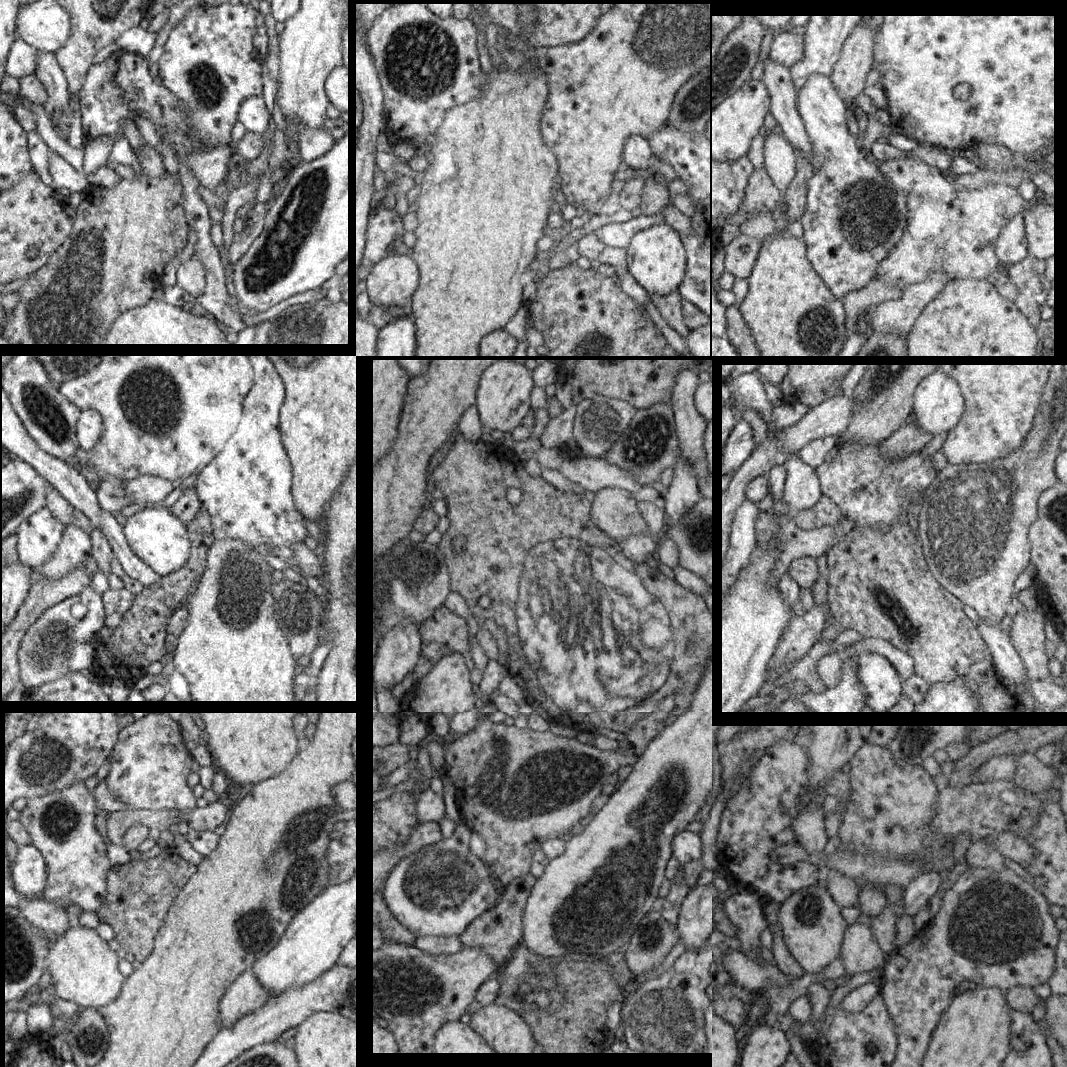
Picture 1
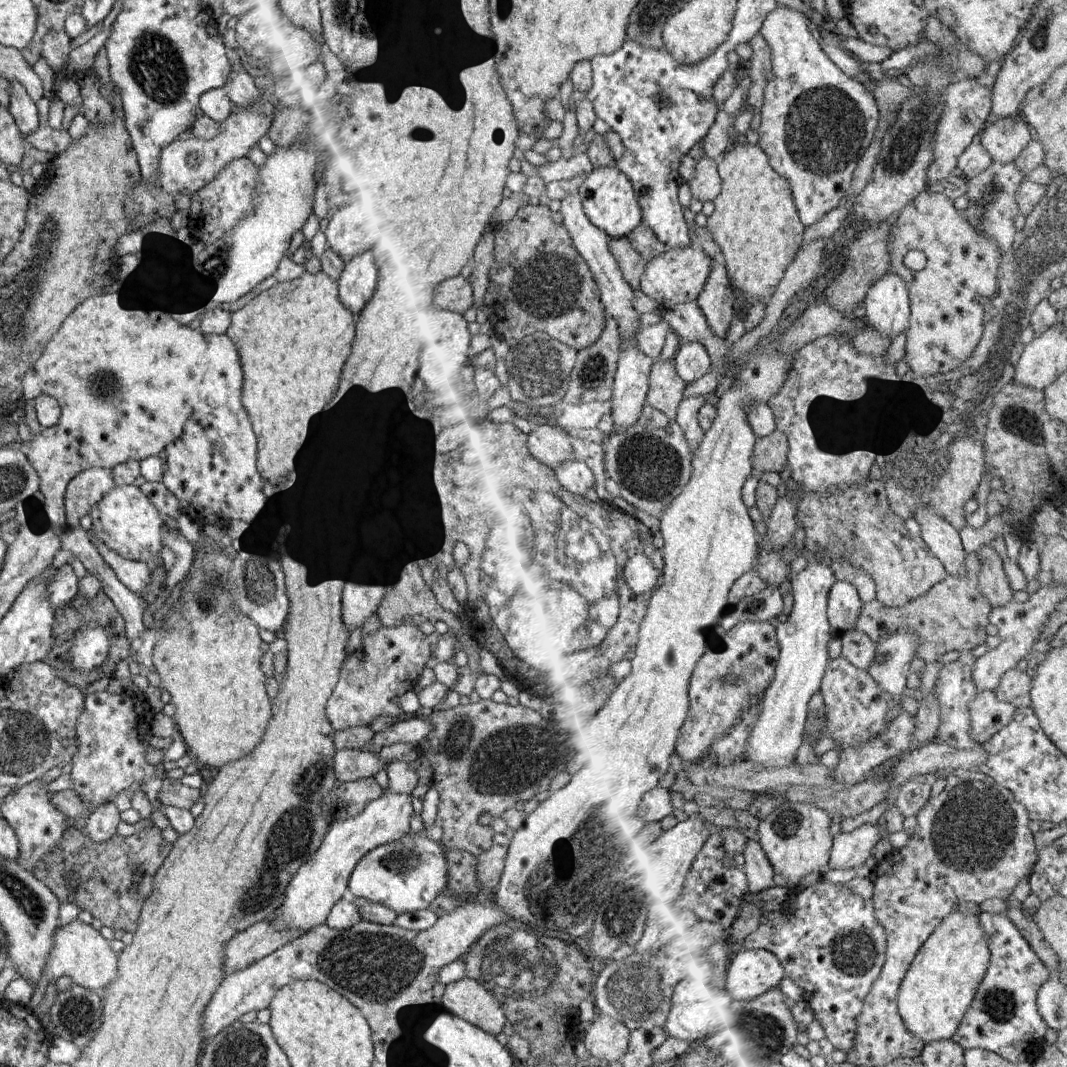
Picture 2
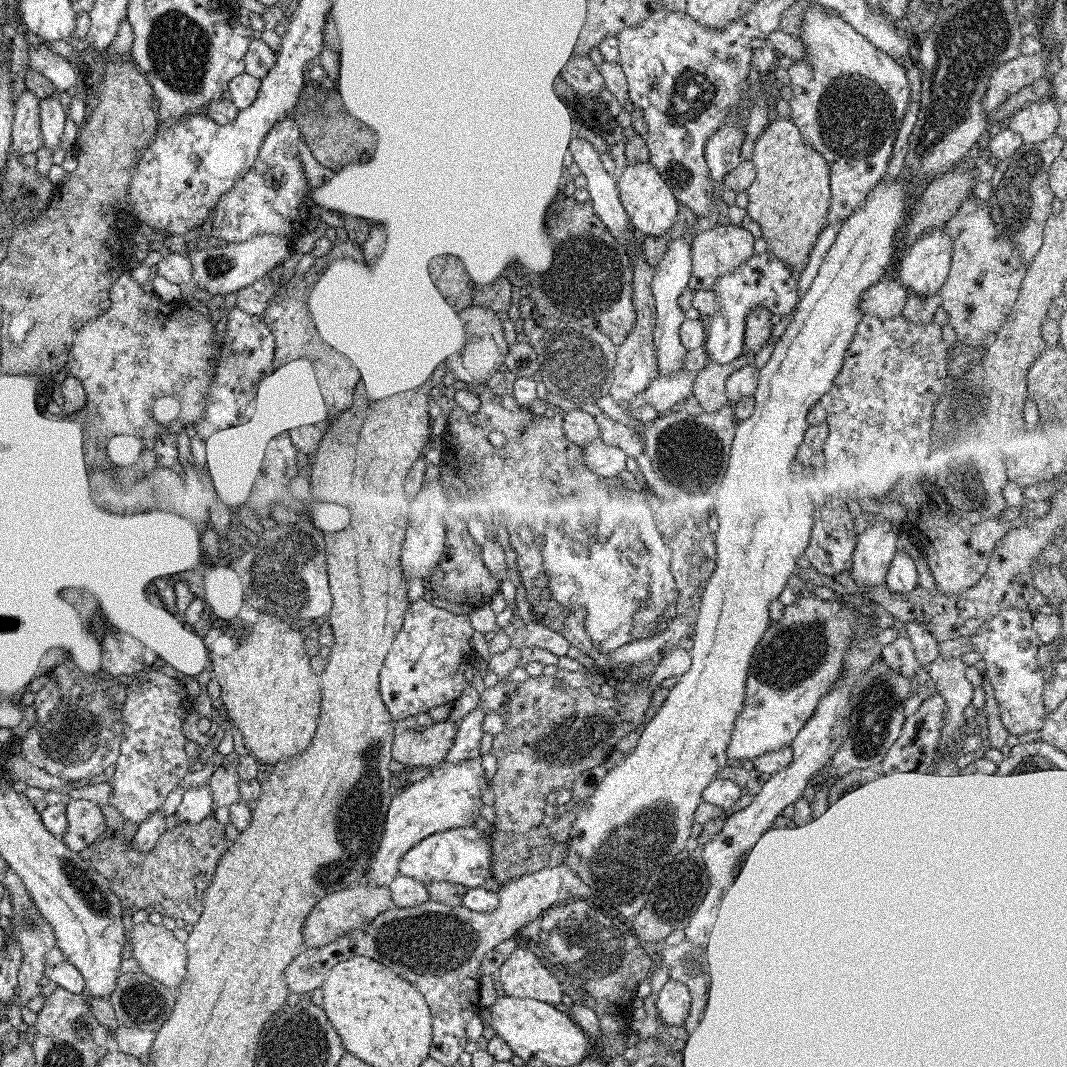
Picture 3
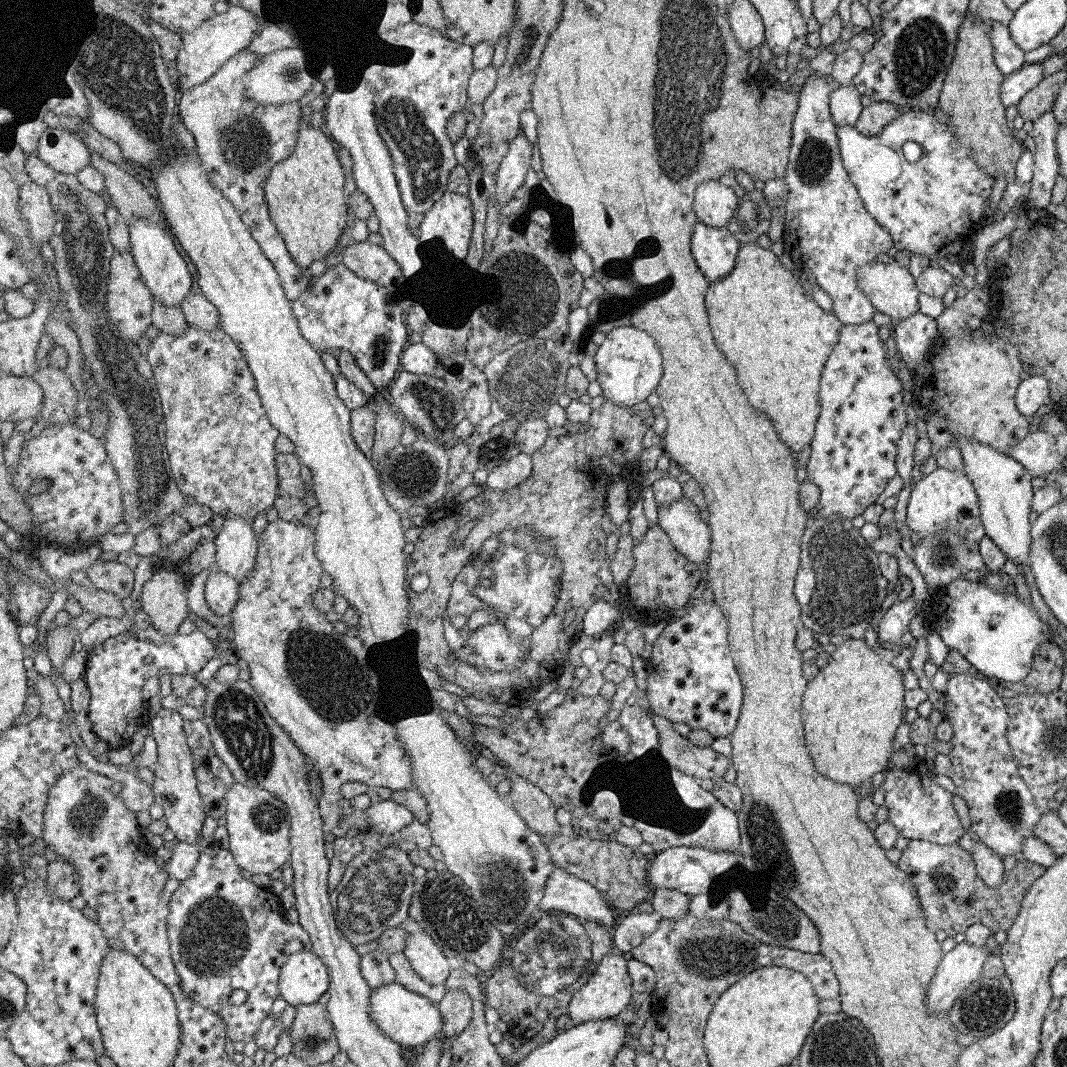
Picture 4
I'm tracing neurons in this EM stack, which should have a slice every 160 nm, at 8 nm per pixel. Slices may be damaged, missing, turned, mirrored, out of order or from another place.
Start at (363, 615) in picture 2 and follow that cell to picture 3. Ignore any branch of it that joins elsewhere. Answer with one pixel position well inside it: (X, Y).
(424, 548)

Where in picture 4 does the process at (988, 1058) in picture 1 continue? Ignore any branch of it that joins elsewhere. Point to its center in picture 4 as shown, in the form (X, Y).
(137, 1020)

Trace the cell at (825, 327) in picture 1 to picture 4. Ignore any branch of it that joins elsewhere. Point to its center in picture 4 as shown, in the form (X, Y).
(304, 194)

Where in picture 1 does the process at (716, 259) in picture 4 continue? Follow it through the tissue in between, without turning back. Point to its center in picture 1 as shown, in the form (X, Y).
(397, 349)

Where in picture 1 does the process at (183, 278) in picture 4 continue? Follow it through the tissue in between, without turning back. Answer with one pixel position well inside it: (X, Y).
(938, 402)

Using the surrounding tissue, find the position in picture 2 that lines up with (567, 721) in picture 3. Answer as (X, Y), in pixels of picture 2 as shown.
(512, 746)

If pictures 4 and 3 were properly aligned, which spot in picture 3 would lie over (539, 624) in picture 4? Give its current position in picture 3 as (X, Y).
(582, 606)

